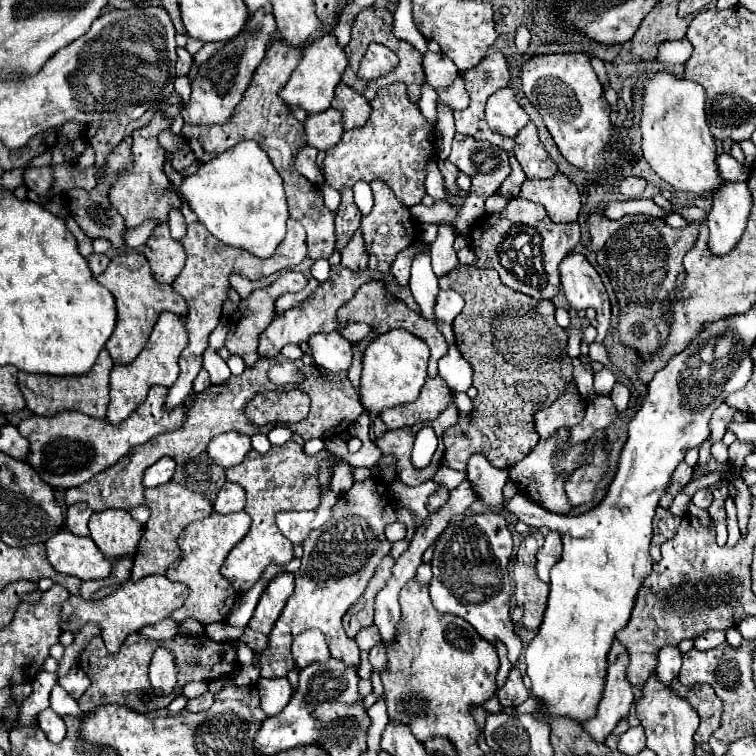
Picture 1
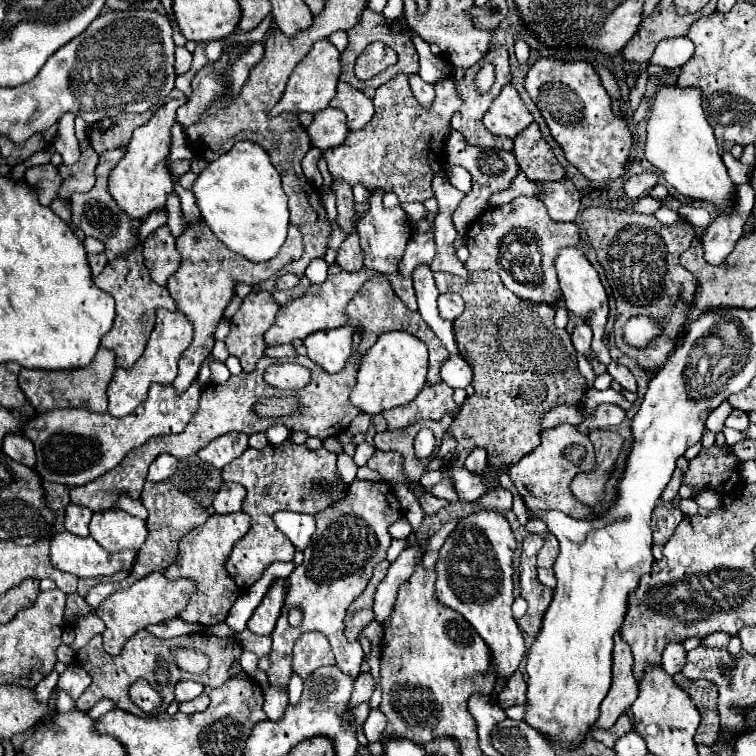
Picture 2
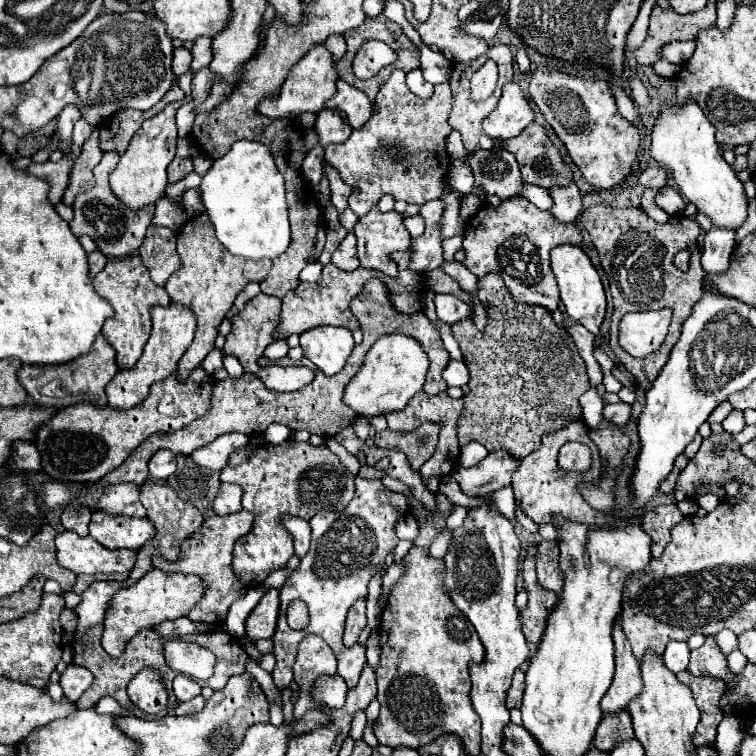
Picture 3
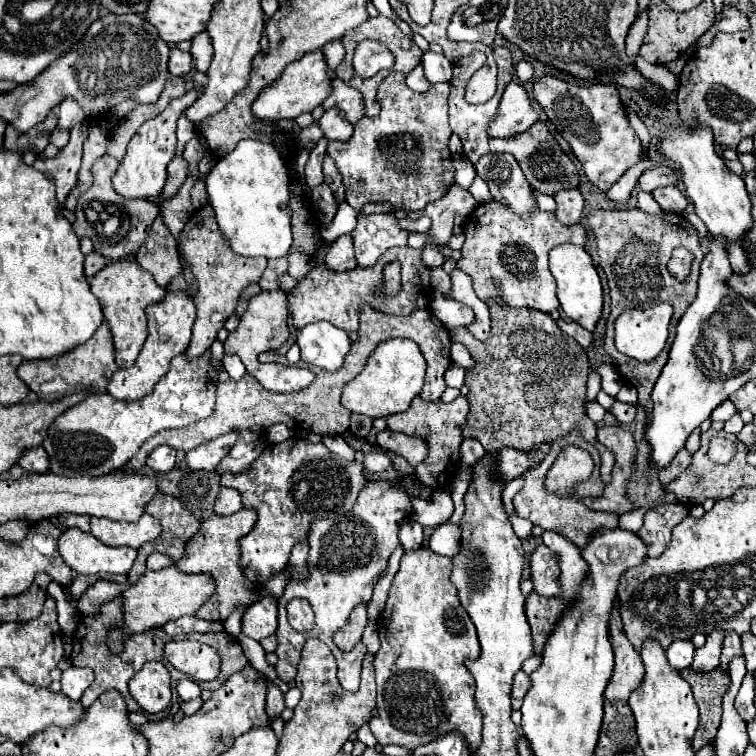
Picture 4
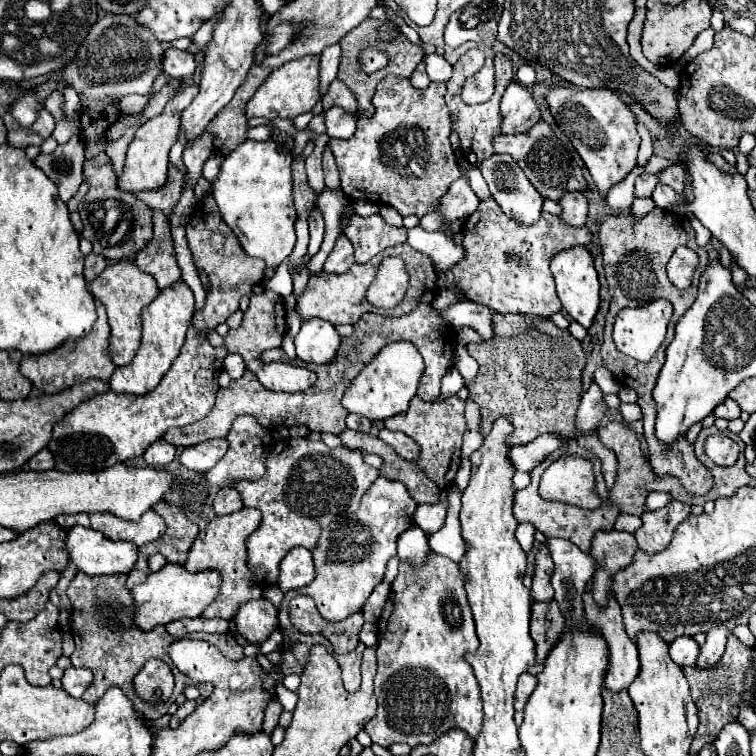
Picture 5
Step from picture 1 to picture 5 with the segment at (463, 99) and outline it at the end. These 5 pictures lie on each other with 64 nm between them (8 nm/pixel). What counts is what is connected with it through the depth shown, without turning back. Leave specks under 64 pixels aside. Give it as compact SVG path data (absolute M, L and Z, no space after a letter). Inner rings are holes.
M388 76L384 78L372 104L376 106L376 114L372 118L358 118L358 126L352 138L348 140L330 140L328 146L336 158L340 178L342 178L342 192L350 200L370 200L378 204L388 204L396 208L402 216L416 214L422 218L424 214L432 212L438 200L446 194L450 184L460 178L460 168L456 164L454 150L450 150L450 112L444 104L446 84L430 82L428 88L416 90L406 78L402 76Z

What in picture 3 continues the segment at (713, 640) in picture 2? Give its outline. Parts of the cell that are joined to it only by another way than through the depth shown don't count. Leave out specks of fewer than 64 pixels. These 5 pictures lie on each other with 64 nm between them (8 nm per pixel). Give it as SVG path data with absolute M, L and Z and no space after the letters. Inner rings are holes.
M728 630L718 632L714 640L720 646L720 650L724 650L724 654L730 654L734 648L738 648L738 636L734 632L728 632Z

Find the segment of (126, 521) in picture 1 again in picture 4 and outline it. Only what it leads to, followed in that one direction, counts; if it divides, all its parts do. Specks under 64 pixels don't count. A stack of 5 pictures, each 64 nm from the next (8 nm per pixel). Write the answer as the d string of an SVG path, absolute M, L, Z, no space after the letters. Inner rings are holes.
M142 514L138 522L126 522L126 520L116 522L116 520L92 516L92 534L108 546L140 548L144 542L156 540L160 532L162 528L158 520L154 520L150 514Z

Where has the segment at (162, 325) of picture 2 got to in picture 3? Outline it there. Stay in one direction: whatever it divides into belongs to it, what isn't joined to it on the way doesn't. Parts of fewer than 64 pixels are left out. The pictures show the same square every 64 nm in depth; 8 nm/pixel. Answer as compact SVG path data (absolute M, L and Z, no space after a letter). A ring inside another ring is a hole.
M170 304L168 308L156 306L150 310L152 312L152 334L150 340L146 342L144 354L138 360L138 364L130 370L118 370L118 374L112 378L112 382L106 386L106 396L108 396L108 406L116 410L128 410L138 406L146 396L148 390L154 382L166 380L176 372L180 356L188 350L188 346L194 340L194 330L196 330L196 320L192 312L180 304Z

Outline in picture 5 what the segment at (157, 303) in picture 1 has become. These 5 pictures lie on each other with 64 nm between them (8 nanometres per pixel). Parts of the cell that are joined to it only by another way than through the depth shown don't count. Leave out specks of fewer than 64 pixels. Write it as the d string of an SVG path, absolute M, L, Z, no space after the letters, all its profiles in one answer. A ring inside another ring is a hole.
M122 260L108 264L104 272L90 282L90 292L96 296L96 300L100 300L106 306L108 312L108 322L112 328L110 334L112 362L116 366L128 366L134 360L142 340L142 316L140 316L142 308L148 306L160 294L156 280L150 274L138 270L138 266L132 260Z

